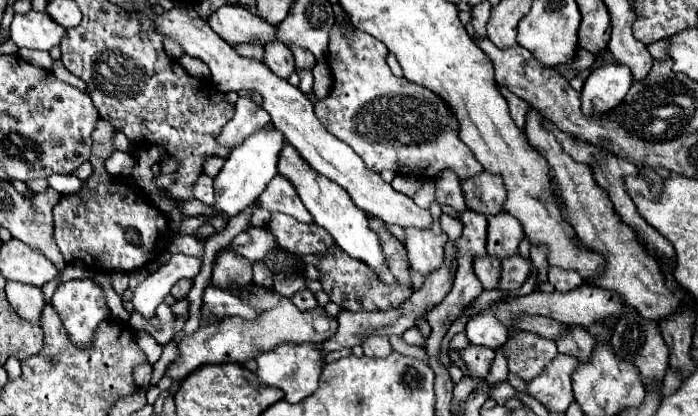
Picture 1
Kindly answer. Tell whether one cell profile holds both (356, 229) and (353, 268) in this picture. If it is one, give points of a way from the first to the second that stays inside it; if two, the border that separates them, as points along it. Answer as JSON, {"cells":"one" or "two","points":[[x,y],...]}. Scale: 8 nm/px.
{"cells":"two","points":[[334,244],[338,244],[350,257],[360,259],[368,267],[373,267],[374,271],[377,271],[387,284],[390,284]]}

